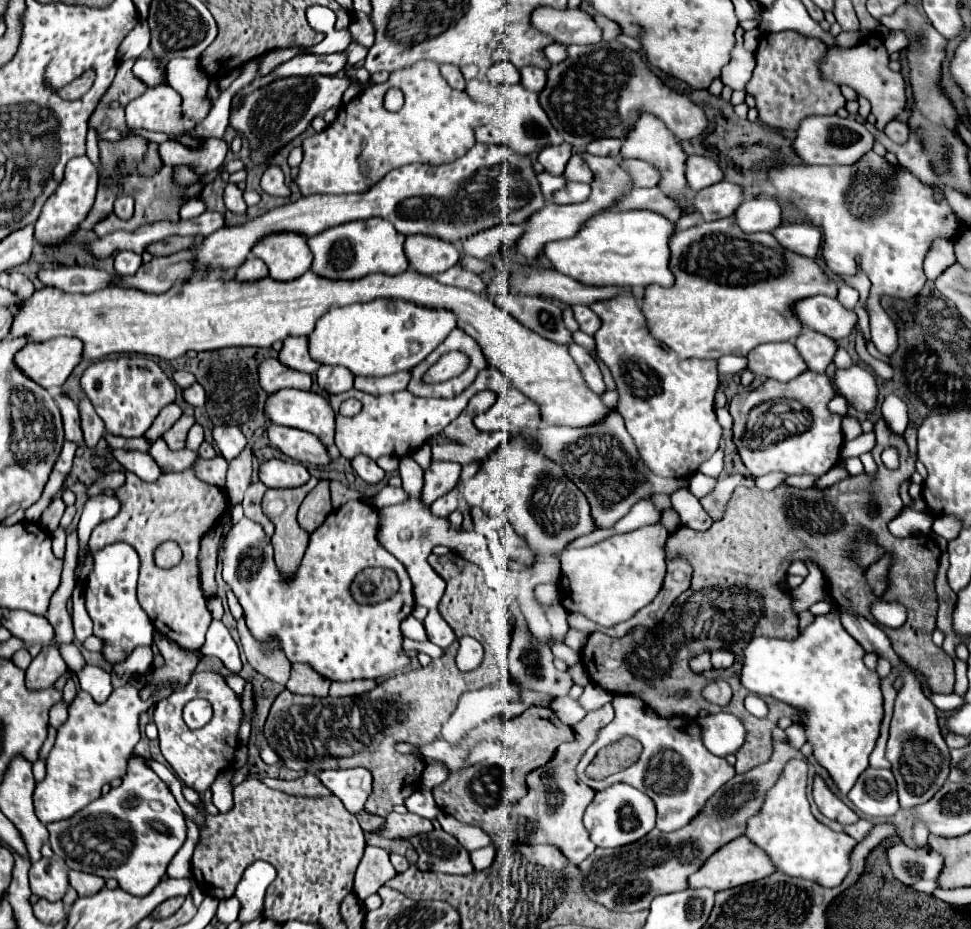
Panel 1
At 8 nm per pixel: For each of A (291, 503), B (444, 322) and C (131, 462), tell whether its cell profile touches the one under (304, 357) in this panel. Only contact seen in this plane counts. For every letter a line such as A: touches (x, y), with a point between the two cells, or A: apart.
A: apart
B: touches (309, 352)
C: apart

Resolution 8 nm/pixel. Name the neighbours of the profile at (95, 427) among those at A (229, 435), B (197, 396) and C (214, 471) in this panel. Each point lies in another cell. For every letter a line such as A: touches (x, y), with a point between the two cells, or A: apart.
A: apart
B: apart
C: apart

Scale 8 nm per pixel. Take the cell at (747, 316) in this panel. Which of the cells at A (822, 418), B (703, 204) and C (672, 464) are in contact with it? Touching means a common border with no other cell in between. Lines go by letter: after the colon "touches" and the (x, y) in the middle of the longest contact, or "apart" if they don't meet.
A: apart
B: touches (718, 219)
C: touches (654, 336)

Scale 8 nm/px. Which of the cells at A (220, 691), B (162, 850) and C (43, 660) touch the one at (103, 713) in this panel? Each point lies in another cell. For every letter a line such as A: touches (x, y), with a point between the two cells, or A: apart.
A: touches (169, 695)
B: touches (76, 812)
C: apart

